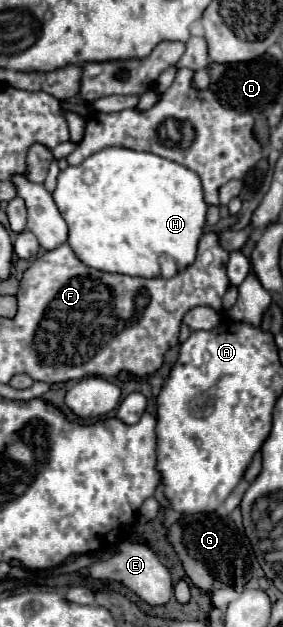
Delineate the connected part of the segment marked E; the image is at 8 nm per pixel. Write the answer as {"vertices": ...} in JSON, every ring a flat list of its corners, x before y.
{"vertices":[[123,541,119,543,117,551,105,554,109,559,105,561,95,561,89,567,89,573,93,579,115,579,121,581,125,587,129,587,131,591,135,591,145,603,157,607,157,605,165,605,169,601,169,597,173,595,173,583,171,583,171,575,169,569,157,559,157,555,141,543,131,543,131,541]]}

